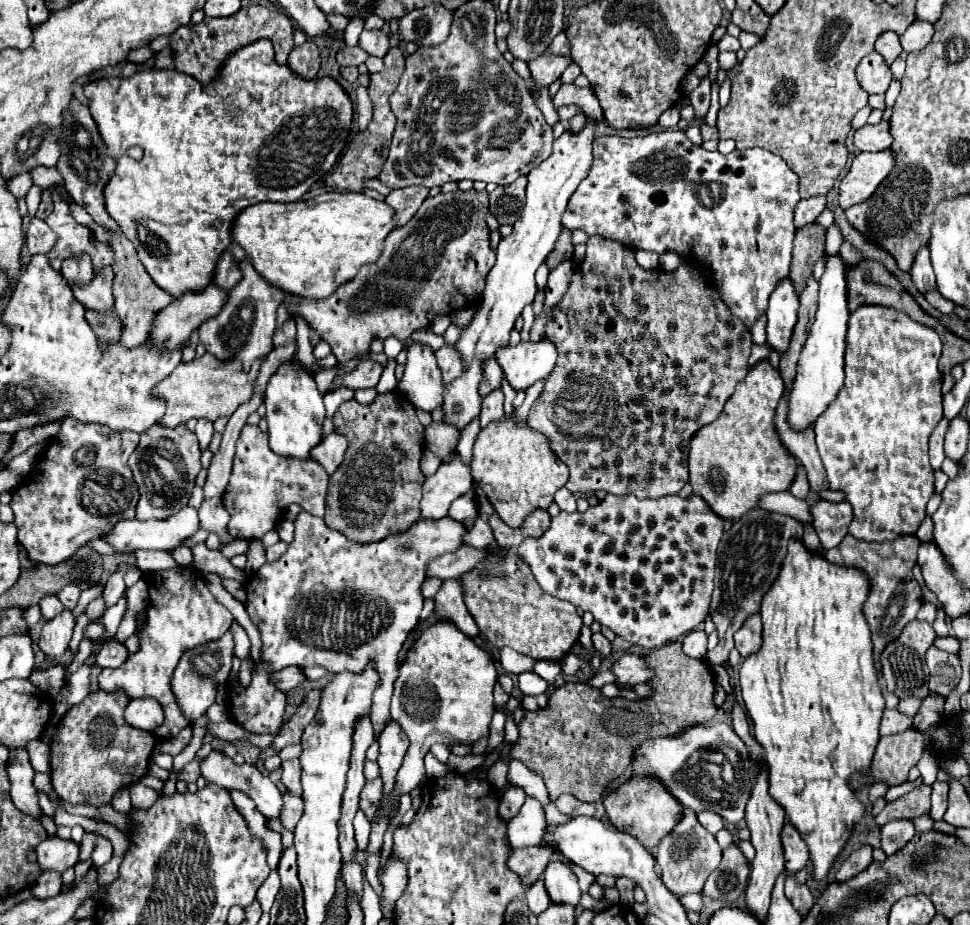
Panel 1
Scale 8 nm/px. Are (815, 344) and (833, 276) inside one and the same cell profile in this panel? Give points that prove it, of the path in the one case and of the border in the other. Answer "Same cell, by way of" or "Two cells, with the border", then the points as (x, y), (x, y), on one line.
Same cell, by way of (829, 310)

